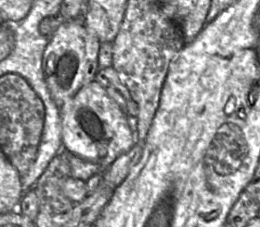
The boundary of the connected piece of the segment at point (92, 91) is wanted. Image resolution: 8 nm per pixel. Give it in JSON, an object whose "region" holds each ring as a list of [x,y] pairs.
{"region":[[[95,80],[60,108],[63,148],[87,161],[109,167],[134,146],[133,133],[119,106]]]}

